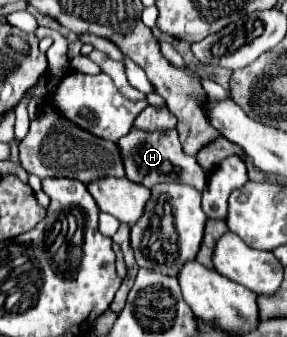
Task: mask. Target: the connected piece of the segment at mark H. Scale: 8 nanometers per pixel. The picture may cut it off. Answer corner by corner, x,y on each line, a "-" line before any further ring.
131,130
127,136
123,136
119,142
125,172
131,182
143,184
147,188
157,186
161,182
175,182
175,184
187,184
199,192
207,186
207,172
199,166
195,156
183,154
183,148
177,138
177,130
169,132
143,132
143,130

